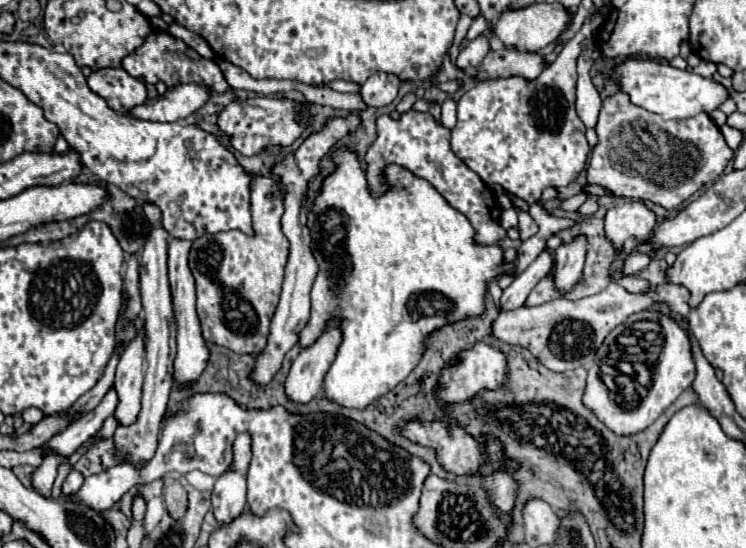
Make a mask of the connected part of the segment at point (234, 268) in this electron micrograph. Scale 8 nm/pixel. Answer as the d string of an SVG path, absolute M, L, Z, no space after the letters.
M251 175L251 217L253 217L253 235L245 235L237 229L213 233L213 235L207 233L193 241L189 255L189 267L197 283L197 315L201 321L203 337L207 343L227 347L239 355L243 353L257 355L265 347L269 321L275 313L281 295L289 241L281 229L283 191L279 189L279 183L275 179L263 175Z

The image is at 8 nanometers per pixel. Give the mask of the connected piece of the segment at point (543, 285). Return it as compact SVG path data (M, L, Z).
M555 273L543 277L535 287L533 291L529 293L525 305L541 305L541 303L547 303L547 301L553 301L553 299L559 299L561 293L555 289Z

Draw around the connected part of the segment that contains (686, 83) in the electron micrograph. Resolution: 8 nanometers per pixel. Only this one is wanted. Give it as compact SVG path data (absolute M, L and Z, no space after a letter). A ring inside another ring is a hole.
M627 57L611 67L609 79L629 95L629 101L637 107L643 107L651 113L661 115L663 119L687 119L701 111L711 113L717 109L729 95L723 85L717 85L713 79L705 79L693 71L679 71L667 61L657 59L639 59Z

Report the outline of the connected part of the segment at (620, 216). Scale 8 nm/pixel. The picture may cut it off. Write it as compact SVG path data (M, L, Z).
M623 201L605 215L605 237L613 249L623 249L623 241L631 237L647 237L657 223L657 215L641 201Z

